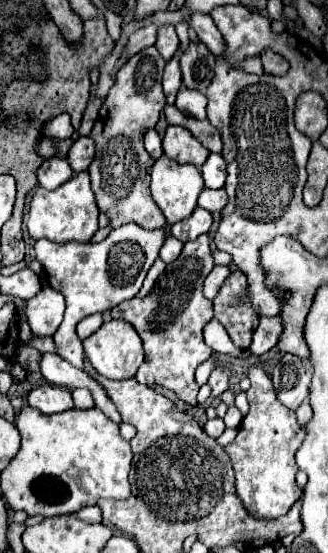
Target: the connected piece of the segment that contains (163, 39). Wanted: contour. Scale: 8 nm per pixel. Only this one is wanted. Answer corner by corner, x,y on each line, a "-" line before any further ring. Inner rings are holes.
167,25
167,27
161,27
159,29
159,35
157,35
157,43
155,43
157,51
161,53
161,57
165,61
169,61
175,51
179,49
179,39
177,39
177,33
175,33
175,27

